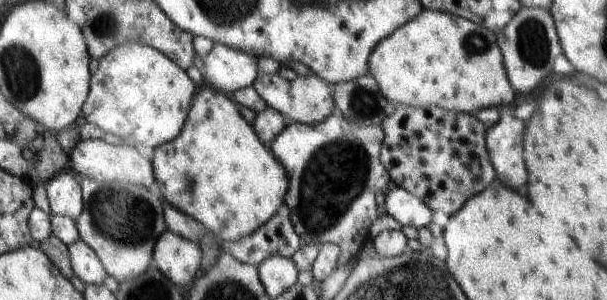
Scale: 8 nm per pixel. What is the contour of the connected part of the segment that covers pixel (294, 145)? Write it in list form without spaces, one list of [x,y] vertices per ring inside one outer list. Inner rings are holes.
[[[339,111],[321,123],[305,125],[288,120],[283,131],[274,137],[270,152],[285,168],[289,187],[284,199],[288,207],[295,233],[303,240],[320,243],[332,243],[340,247],[340,256],[336,269],[347,266],[349,259],[364,247],[363,241],[371,239],[369,226],[377,219],[377,199],[375,196],[385,191],[390,179],[389,173],[380,162],[380,149],[383,143],[384,129],[379,126],[359,126],[345,119]]]

